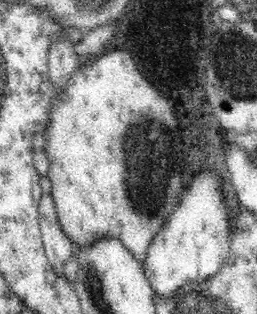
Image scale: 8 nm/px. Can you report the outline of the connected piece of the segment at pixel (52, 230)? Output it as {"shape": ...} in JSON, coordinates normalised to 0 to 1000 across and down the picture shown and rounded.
{"shape":[[[198,618],[160,621],[152,720],[179,783],[187,831],[195,831],[210,860],[222,860],[226,873],[249,873],[245,847],[284,809],[288,777],[241,732],[241,717],[226,704],[226,678],[218,678],[218,646],[210,646]]]}

